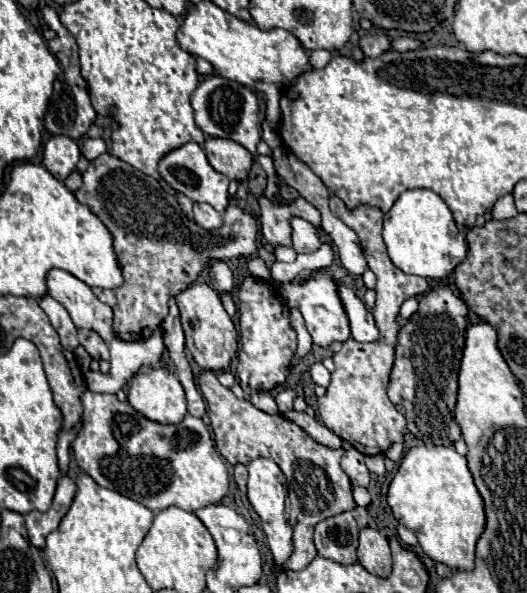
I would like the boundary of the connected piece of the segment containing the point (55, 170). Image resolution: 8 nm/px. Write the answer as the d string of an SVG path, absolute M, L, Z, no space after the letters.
M52 136L44 144L42 162L48 168L48 172L58 180L64 180L70 172L74 172L78 160L80 160L80 148L68 136Z

